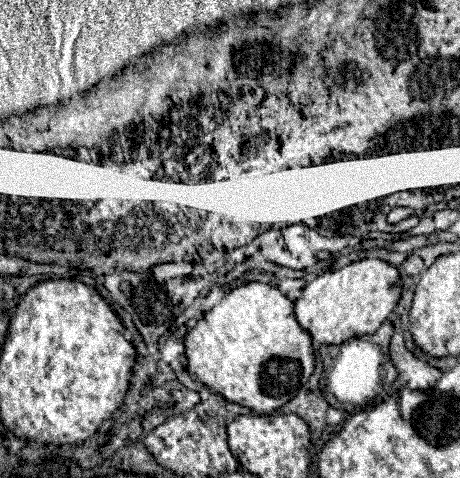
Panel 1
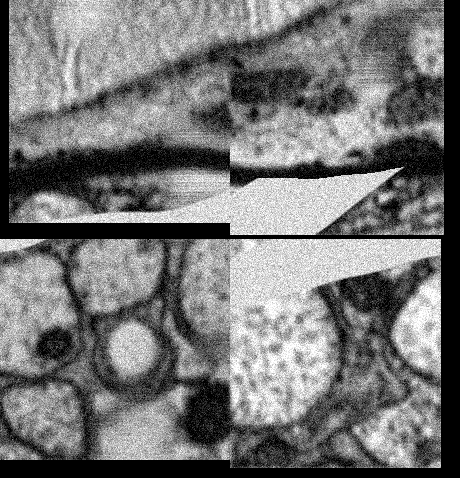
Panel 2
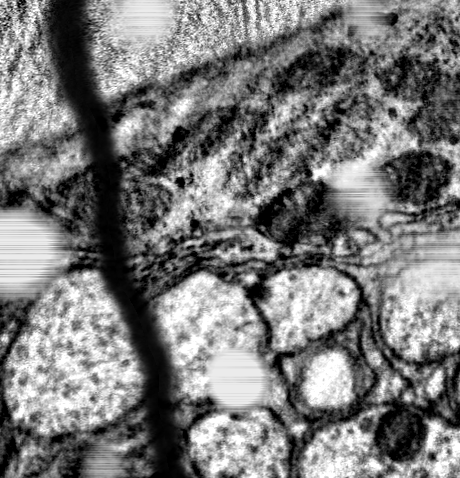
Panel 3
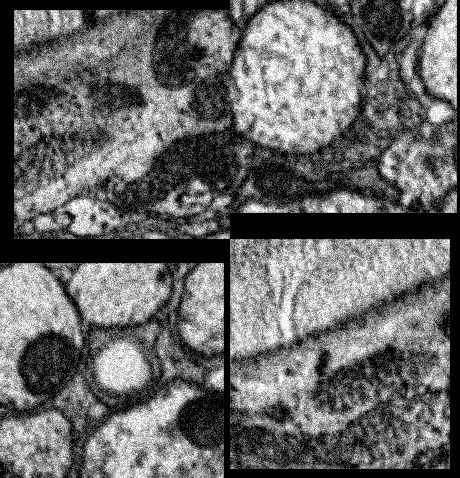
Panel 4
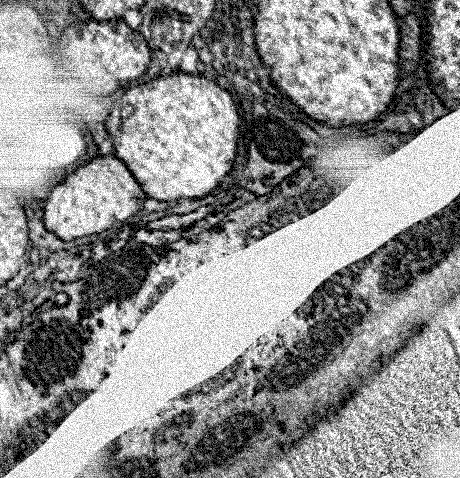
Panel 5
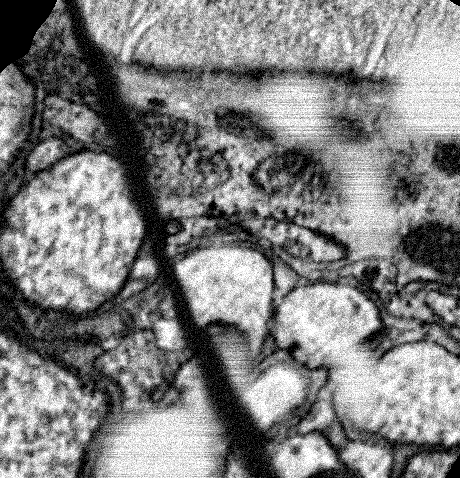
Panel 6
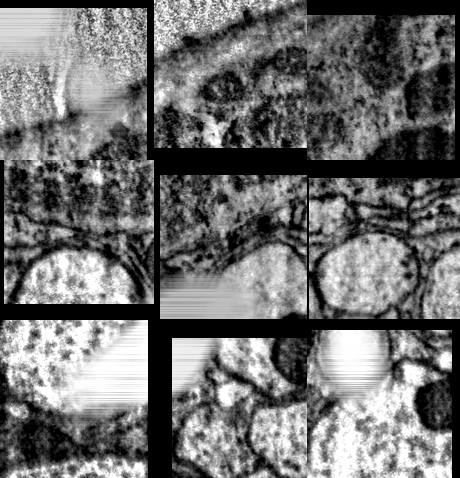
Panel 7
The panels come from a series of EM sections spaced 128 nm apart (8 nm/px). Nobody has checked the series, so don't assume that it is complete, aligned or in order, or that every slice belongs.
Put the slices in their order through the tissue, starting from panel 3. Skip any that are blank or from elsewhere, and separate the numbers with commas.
3, 5, 2, 1, 4, 7, 6

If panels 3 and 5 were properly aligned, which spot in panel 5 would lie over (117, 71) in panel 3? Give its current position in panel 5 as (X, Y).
(384, 397)

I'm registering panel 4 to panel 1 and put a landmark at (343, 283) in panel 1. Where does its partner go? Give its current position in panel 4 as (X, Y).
(106, 277)

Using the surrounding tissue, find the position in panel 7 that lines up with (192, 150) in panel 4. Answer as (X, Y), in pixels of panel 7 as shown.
(403, 154)

